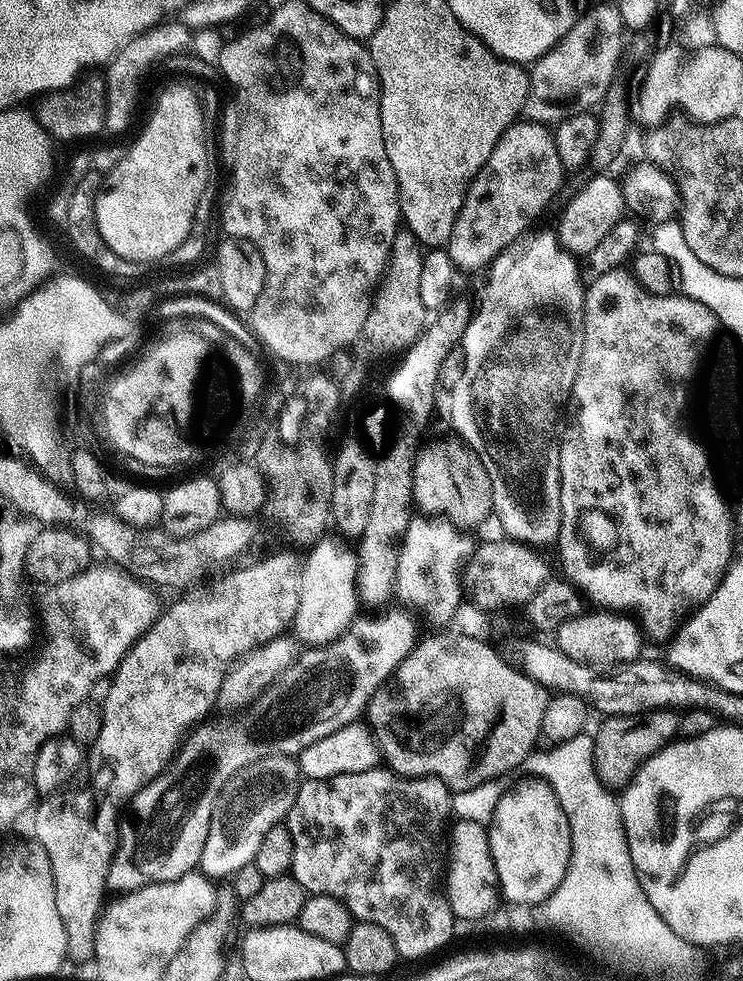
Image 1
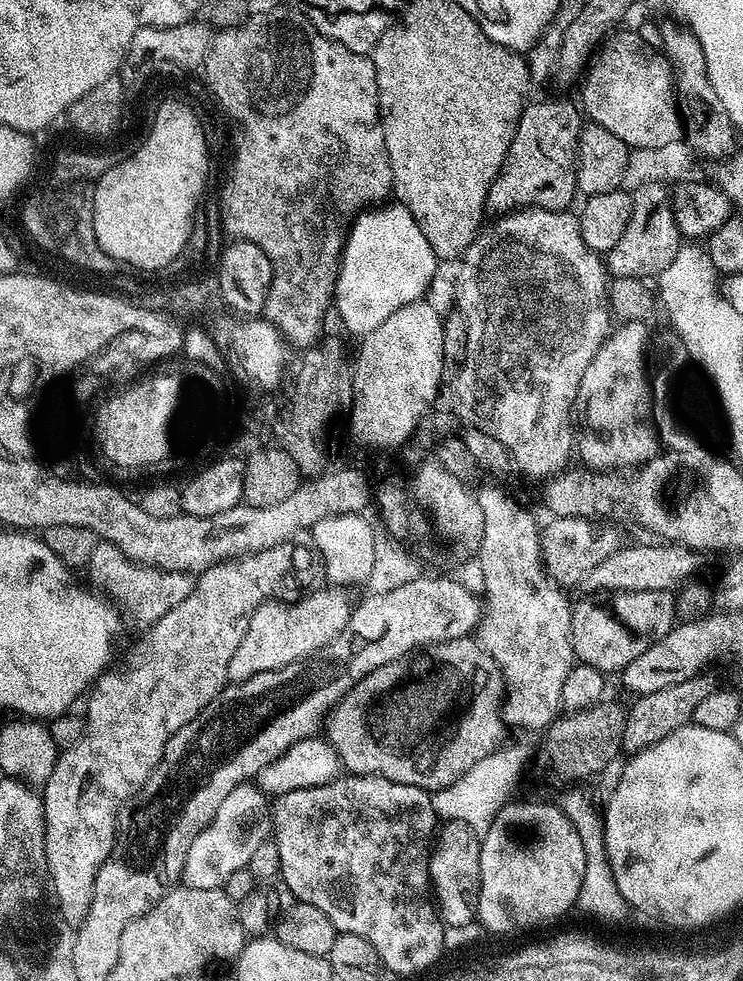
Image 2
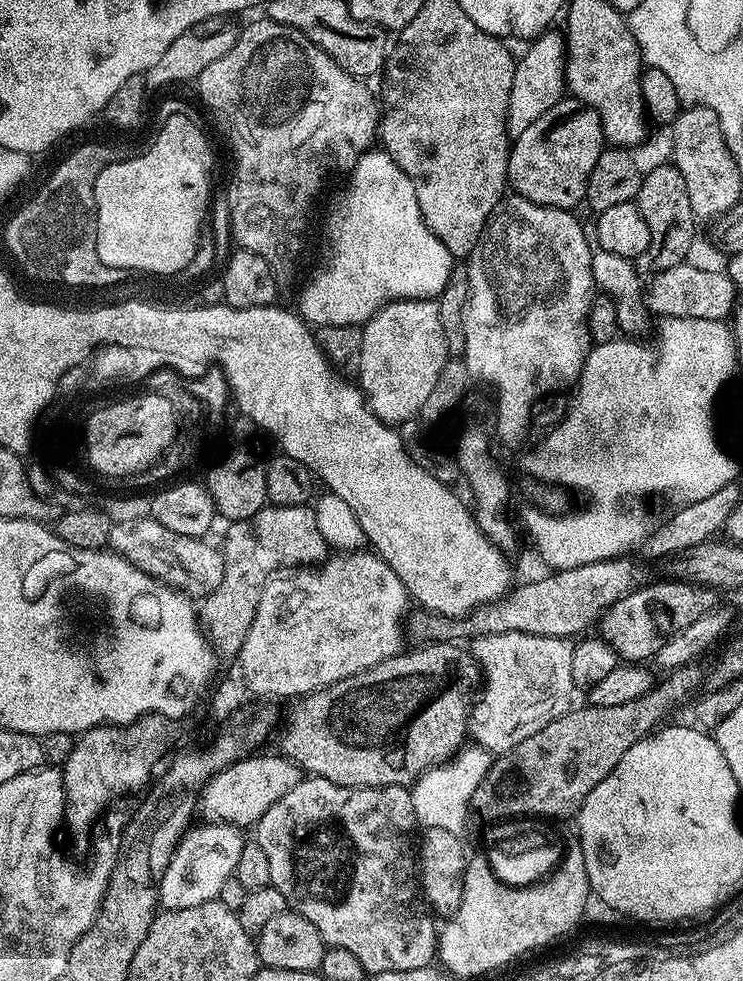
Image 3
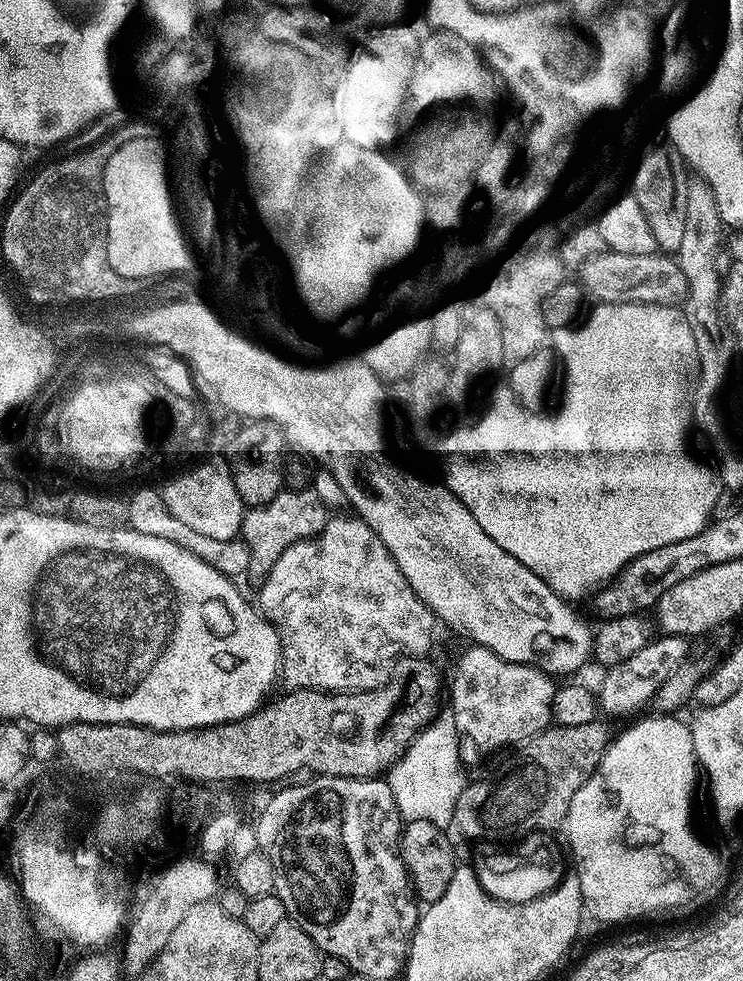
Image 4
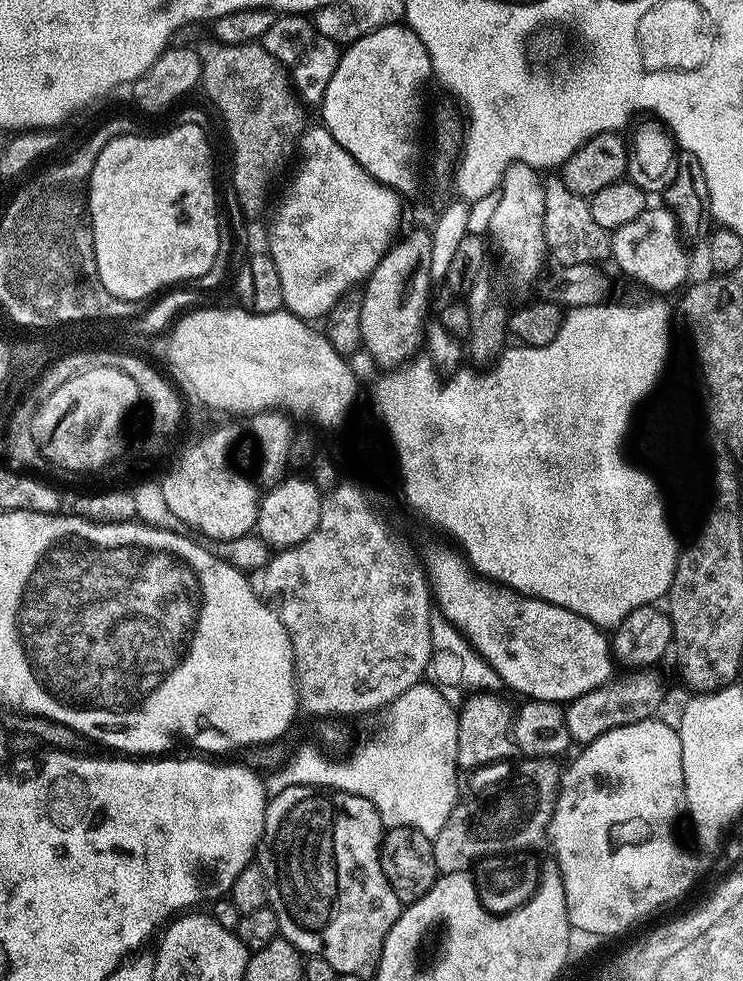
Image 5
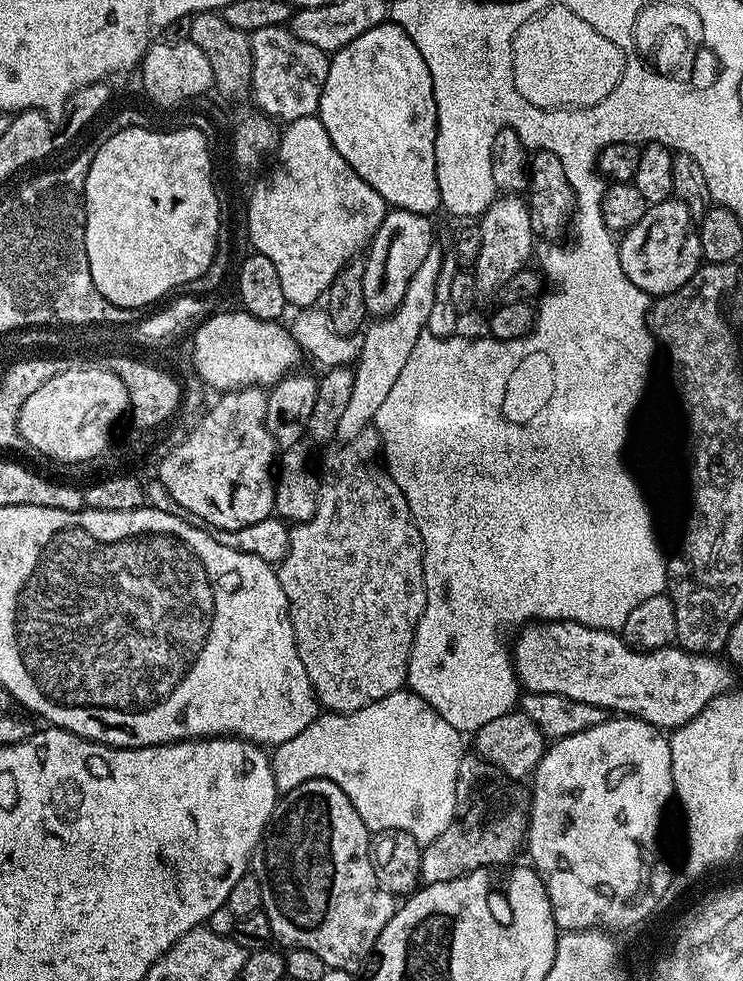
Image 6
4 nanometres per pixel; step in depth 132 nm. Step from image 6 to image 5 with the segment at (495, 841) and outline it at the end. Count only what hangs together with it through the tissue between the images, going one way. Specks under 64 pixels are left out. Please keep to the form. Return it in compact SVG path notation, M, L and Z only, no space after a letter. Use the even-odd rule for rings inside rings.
M533 756L521 761L505 780L490 785L485 792L480 792L469 800L461 799L457 803L450 818L446 818L446 826L442 826L442 830L438 830L438 834L432 837L437 873L468 872L474 862L483 857L511 854L517 850L532 850L540 839L543 841L547 837L548 824L552 821L556 809L556 795L560 793L561 765L556 765L557 761L550 756Z

